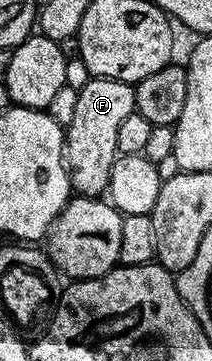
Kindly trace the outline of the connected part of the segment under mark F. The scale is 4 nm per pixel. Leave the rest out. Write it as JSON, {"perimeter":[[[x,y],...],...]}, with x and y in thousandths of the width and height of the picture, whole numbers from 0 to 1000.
{"perimeter":[[[410,219],[410,233],[368,255],[349,277],[349,302],[330,310],[330,346],[302,355],[302,429],[311,435],[311,479],[330,485],[330,518],[354,535],[396,543],[476,546],[519,515],[519,465],[557,429],[547,371],[566,338],[604,327],[604,316],[642,307],[632,294],[632,247],[575,222]]]}

